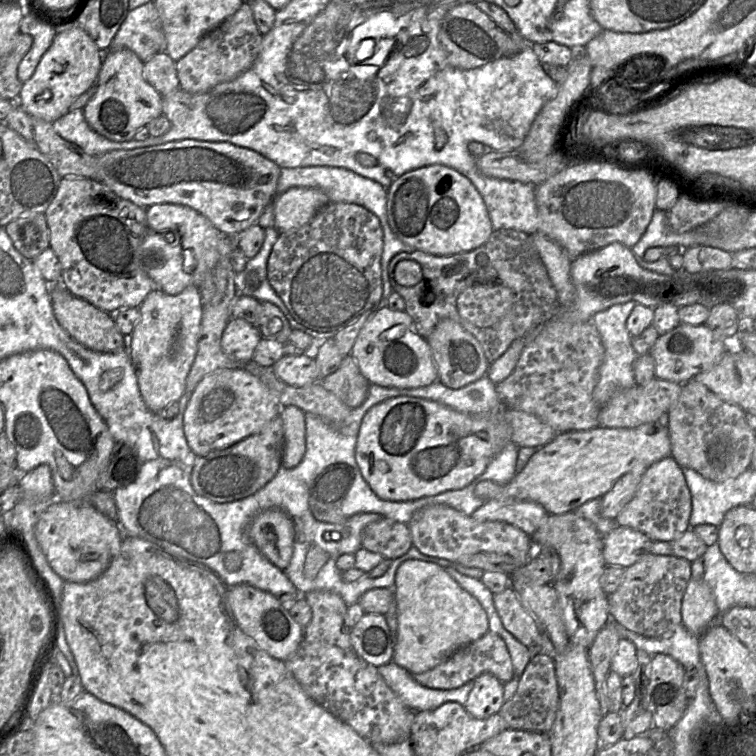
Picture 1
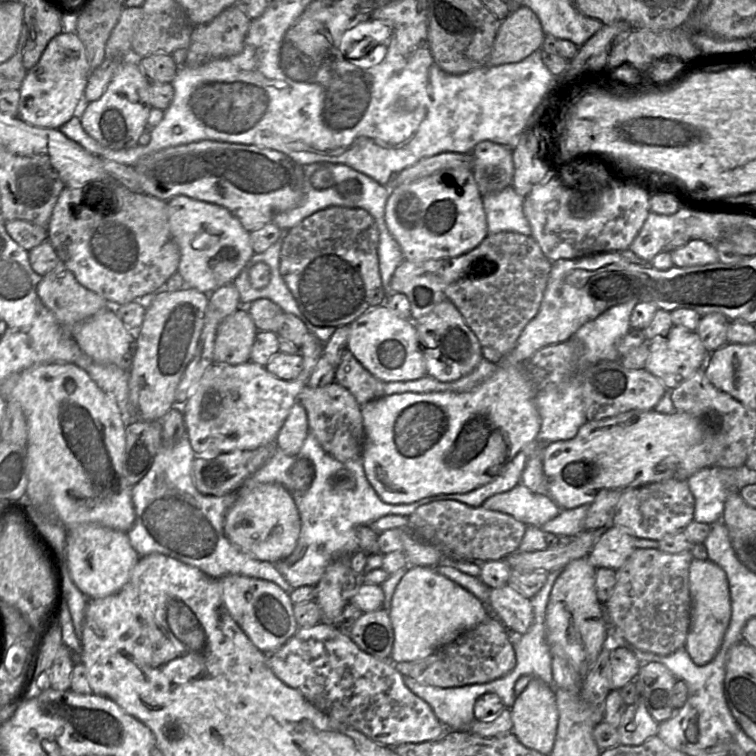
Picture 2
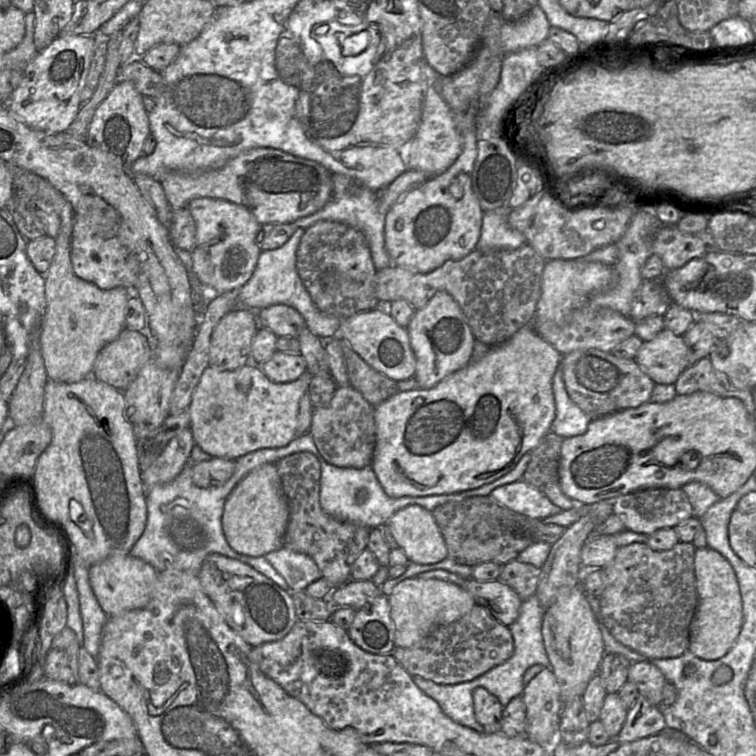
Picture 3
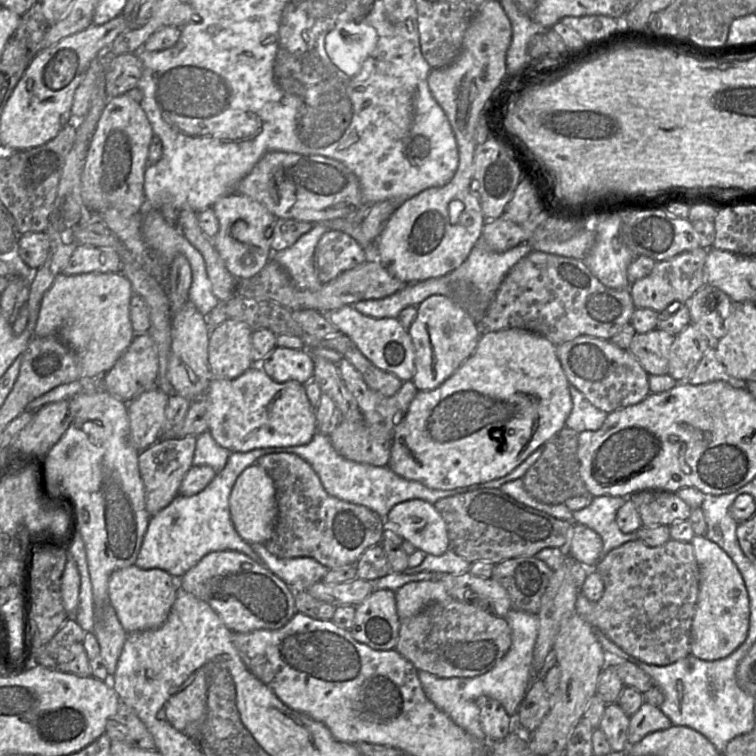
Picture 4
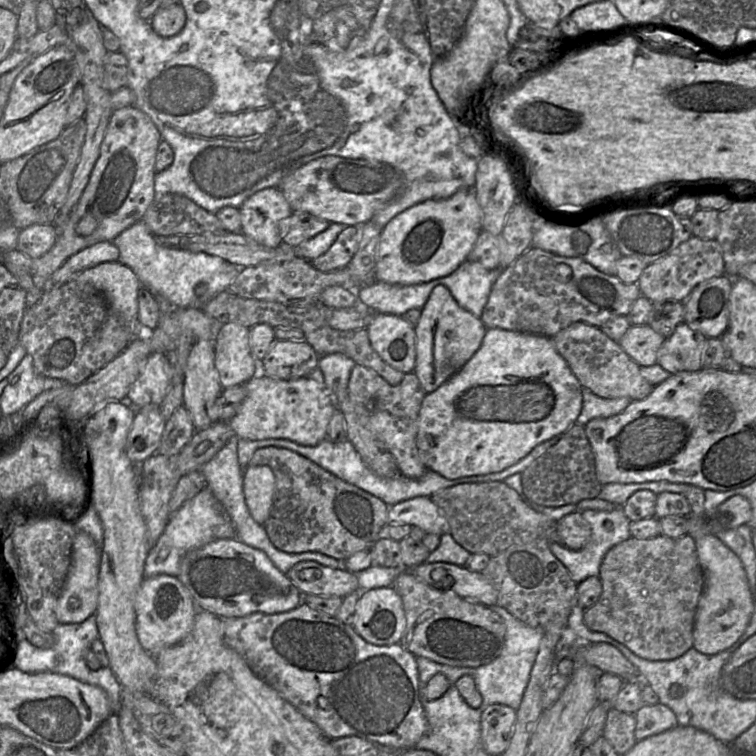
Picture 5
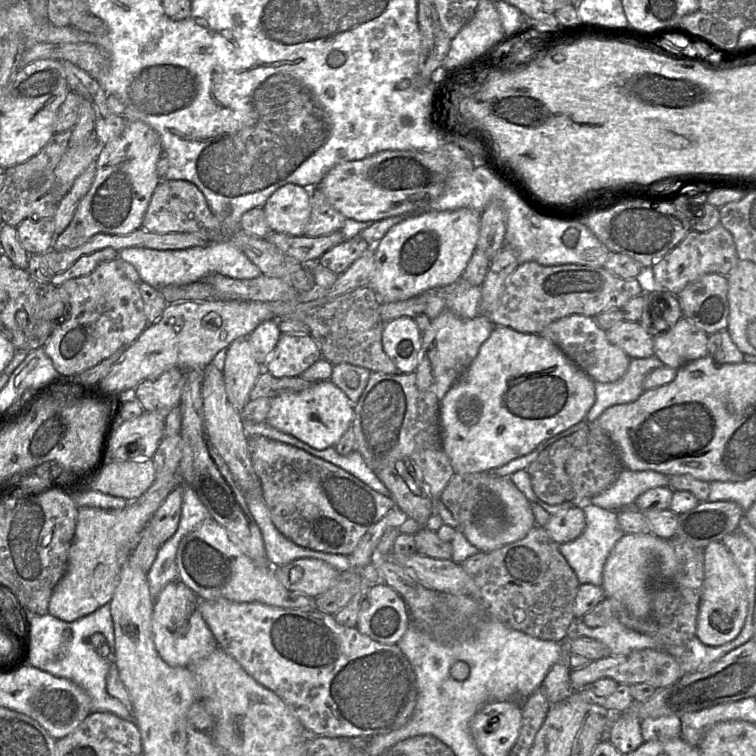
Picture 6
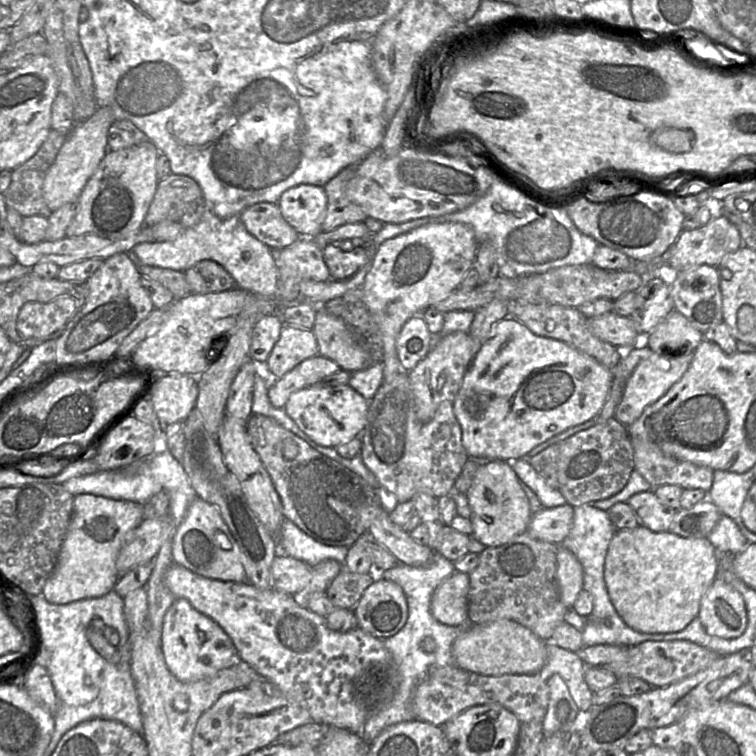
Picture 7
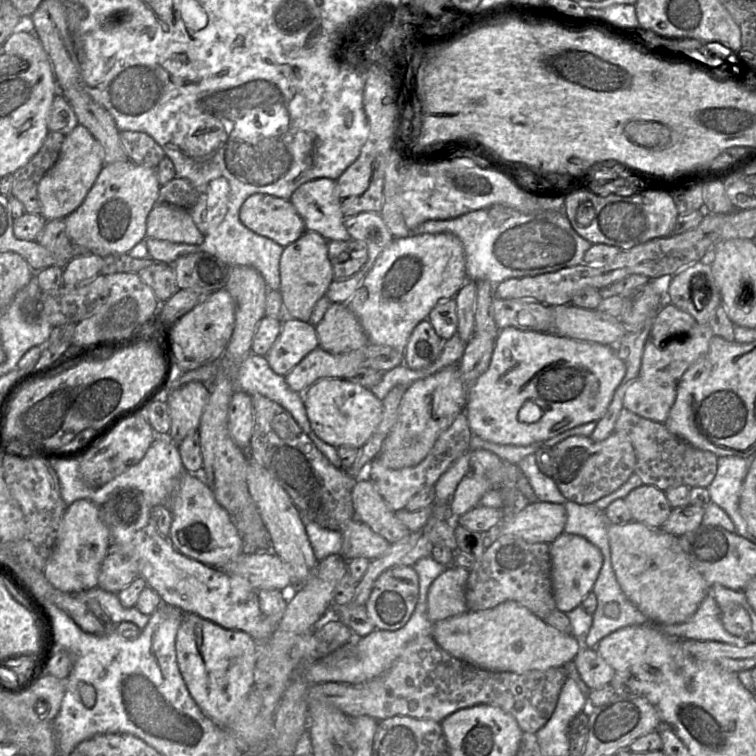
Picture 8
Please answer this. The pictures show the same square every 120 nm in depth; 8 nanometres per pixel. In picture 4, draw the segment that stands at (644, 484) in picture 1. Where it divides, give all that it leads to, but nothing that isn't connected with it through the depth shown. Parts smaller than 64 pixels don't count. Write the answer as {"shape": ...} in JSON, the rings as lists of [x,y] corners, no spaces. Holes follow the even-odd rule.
{"shape":[[[641,491],[628,496],[638,510],[642,526],[654,527],[689,519],[692,508],[669,491]]]}

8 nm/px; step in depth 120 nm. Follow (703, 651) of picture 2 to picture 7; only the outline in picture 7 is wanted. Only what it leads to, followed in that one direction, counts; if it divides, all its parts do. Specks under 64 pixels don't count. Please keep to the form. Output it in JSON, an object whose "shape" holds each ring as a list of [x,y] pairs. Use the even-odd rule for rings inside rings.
{"shape":[[[718,577],[701,599],[698,618],[708,634],[724,639],[741,636],[748,622],[742,595]]]}

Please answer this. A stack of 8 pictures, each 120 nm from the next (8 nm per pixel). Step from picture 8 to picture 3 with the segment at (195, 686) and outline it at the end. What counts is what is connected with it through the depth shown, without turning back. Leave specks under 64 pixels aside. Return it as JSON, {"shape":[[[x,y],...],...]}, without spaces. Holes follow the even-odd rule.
{"shape":[[[113,554],[89,569],[91,587],[108,616],[142,608],[150,600],[158,571],[149,563],[129,554]]]}

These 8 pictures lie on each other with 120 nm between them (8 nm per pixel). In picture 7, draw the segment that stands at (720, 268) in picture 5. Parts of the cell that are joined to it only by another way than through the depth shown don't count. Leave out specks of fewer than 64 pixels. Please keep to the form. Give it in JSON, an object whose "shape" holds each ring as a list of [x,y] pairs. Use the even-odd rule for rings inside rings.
{"shape":[[[725,216],[713,218],[705,226],[694,230],[683,230],[676,242],[660,258],[677,272],[695,268],[703,264],[717,267],[724,256],[737,251],[742,246],[742,238],[737,227]]]}

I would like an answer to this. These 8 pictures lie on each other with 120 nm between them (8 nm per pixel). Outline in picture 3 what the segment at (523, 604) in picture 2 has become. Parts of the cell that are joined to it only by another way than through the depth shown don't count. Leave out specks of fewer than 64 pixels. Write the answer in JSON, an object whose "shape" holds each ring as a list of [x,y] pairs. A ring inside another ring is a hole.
{"shape":[[[465,579],[465,589],[476,604],[485,607],[503,625],[509,627],[518,617],[523,600],[504,582],[497,580],[477,581]]]}

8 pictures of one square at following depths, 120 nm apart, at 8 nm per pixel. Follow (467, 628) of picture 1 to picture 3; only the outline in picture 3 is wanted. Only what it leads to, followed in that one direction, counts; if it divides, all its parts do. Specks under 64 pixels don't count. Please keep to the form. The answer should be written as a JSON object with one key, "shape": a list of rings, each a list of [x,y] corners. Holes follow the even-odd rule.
{"shape":[[[407,578],[388,596],[389,613],[394,624],[395,647],[408,648],[423,640],[433,629],[450,624],[467,614],[476,604],[462,587],[437,579]]]}

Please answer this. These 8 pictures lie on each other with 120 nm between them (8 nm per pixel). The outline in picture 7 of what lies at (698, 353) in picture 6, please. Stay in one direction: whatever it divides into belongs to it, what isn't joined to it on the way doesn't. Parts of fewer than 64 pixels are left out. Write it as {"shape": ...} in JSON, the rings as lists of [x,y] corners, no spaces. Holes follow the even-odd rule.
{"shape":[[[675,309],[670,312],[659,324],[649,333],[648,347],[652,352],[660,354],[665,349],[667,352],[684,352],[687,350],[693,351],[703,341],[704,333],[695,328],[691,322]]]}

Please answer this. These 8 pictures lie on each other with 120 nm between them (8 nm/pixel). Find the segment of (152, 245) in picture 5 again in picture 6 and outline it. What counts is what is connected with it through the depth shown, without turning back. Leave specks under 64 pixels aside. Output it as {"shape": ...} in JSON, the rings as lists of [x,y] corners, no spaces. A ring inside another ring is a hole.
{"shape":[[[229,241],[173,250],[130,247],[118,251],[118,258],[130,263],[138,272],[141,281],[154,288],[196,282],[214,273],[236,279],[252,279],[263,274],[258,266]]]}

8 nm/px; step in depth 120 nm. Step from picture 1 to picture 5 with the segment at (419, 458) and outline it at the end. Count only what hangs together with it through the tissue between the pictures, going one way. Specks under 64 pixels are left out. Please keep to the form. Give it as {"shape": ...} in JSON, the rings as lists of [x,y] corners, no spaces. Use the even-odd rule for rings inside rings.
{"shape":[[[487,329],[480,348],[472,358],[437,390],[426,393],[418,417],[416,444],[419,456],[428,471],[436,472],[449,480],[500,472],[519,462],[542,442],[566,432],[570,426],[576,423],[582,409],[582,388],[565,359],[557,352],[551,338],[503,329]]]}

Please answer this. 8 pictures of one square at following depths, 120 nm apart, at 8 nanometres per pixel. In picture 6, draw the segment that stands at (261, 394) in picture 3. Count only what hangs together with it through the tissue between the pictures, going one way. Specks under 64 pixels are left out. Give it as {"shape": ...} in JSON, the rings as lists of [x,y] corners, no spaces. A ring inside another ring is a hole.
{"shape":[[[329,380],[315,382],[298,393],[283,393],[272,398],[265,422],[316,449],[334,447],[351,426],[354,404]]]}

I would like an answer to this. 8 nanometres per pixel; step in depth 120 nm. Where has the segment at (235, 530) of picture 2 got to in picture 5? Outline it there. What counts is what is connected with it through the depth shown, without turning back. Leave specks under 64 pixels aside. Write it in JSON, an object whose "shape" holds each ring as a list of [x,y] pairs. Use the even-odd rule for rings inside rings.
{"shape":[[[248,466],[243,471],[243,492],[252,518],[261,525],[267,521],[273,504],[275,477],[268,466]]]}

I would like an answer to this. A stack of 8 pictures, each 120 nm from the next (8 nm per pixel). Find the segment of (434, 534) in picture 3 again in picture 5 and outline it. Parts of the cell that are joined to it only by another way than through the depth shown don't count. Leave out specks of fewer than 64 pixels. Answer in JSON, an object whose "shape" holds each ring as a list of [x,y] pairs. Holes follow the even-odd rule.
{"shape":[[[415,497],[391,506],[386,526],[400,524],[418,527],[426,534],[436,534],[440,537],[450,533],[448,521],[429,497]]]}

